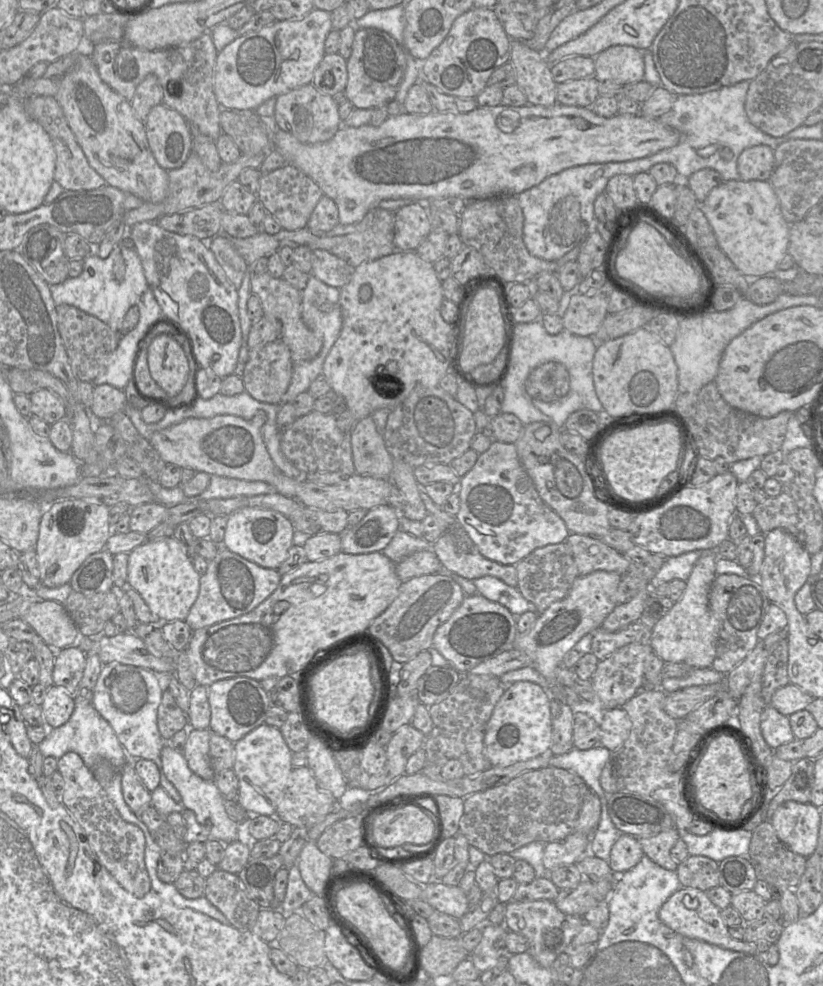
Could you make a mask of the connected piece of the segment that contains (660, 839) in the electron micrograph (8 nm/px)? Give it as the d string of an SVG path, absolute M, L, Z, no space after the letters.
M675 827L653 836L637 839L639 839L644 855L659 866L676 871L678 864L672 859L670 851L675 843L681 839L681 832Z

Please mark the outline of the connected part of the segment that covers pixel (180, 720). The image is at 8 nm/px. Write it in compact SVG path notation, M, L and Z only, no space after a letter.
M168 689L162 693L157 710L157 726L164 740L169 740L178 731L189 728L188 715L179 708Z

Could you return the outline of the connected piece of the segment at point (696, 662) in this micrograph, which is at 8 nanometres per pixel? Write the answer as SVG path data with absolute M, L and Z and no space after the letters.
M702 550L702 555L695 562L686 581L683 595L653 626L649 645L664 662L685 663L692 668L711 668L721 628L719 619L709 607L709 593L717 576L717 557L716 550Z

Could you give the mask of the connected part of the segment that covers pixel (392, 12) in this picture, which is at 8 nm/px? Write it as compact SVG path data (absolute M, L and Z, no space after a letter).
M404 4L387 9L369 10L361 18L353 20L353 24L356 29L376 28L385 31L403 46Z

